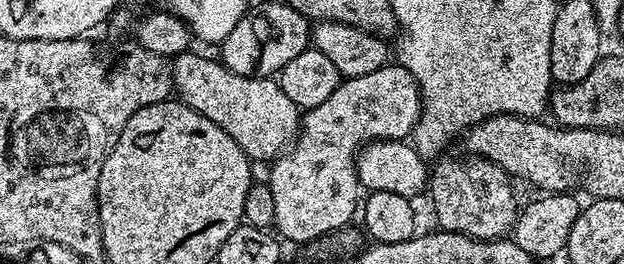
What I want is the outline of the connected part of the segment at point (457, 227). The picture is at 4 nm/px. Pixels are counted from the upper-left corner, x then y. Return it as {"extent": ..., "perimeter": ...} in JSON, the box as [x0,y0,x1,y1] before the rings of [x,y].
{"extent":[428,155,520,240],"perimeter":[[[443,155],[433,161],[428,172],[428,197],[438,215],[437,227],[444,232],[459,232],[477,240],[497,240],[514,227],[520,200],[514,197],[512,177],[498,164],[482,156]]]}

